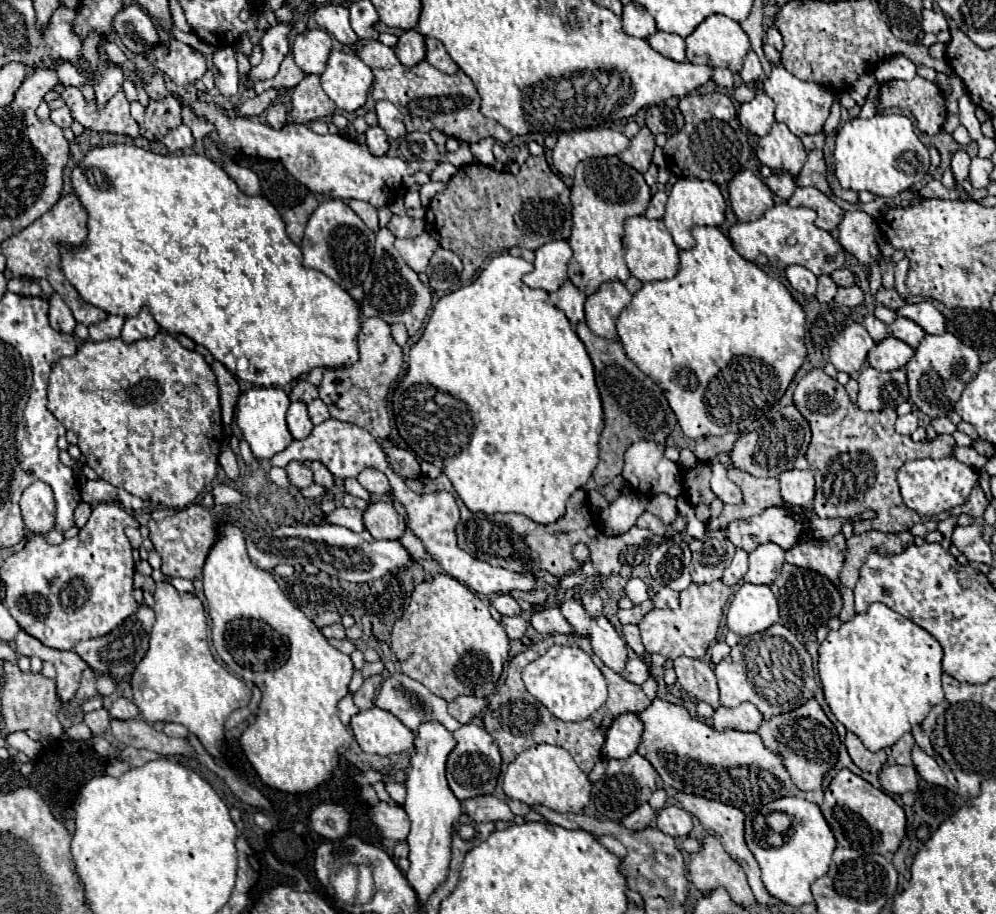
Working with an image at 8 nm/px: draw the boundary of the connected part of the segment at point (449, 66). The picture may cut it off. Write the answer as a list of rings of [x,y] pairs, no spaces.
[[[426,38],[426,48],[428,48],[426,60],[428,60],[434,68],[438,68],[438,70],[444,72],[444,74],[456,74],[456,72],[458,72],[458,64],[448,56],[448,52],[446,52],[446,48],[444,48],[444,44],[442,44],[440,40]]]

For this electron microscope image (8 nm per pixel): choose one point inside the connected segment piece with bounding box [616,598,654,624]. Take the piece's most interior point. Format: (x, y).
(632, 616)

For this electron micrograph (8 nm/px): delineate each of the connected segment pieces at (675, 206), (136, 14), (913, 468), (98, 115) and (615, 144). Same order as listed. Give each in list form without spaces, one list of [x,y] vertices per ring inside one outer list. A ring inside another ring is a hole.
[[[688,176],[688,178],[680,178],[674,184],[674,188],[672,188],[670,196],[668,196],[664,224],[670,230],[676,246],[680,250],[690,250],[694,246],[692,228],[698,226],[698,224],[704,224],[704,226],[720,226],[724,222],[724,212],[726,212],[726,202],[724,202],[724,196],[722,196],[720,188],[714,182]]]
[[[130,4],[124,6],[114,22],[114,32],[118,34],[120,42],[138,56],[144,56],[148,50],[152,50],[152,46],[156,46],[158,40],[158,28],[156,22],[152,20],[152,16],[138,4]]]
[[[954,456],[940,460],[912,460],[898,470],[898,486],[904,504],[922,518],[928,518],[962,506],[972,488],[978,486],[978,472],[972,466],[958,462]]]
[[[64,88],[60,98],[66,102],[72,118],[78,120],[84,128],[132,138],[138,136],[138,124],[130,116],[130,102],[126,100],[124,90],[116,92],[102,108],[98,108],[96,100],[86,100],[78,88]]]
[[[598,126],[588,130],[572,130],[558,136],[552,160],[562,176],[574,176],[578,162],[586,158],[618,156],[628,148],[628,144],[630,140],[622,132],[610,128]]]

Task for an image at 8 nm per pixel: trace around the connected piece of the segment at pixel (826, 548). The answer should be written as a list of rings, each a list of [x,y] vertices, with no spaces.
[[[806,534],[800,544],[796,544],[792,550],[786,550],[786,562],[814,570],[830,578],[830,582],[836,588],[840,588],[838,574],[844,564],[844,554],[846,554],[846,540],[842,534],[836,534],[828,544],[822,544]]]

